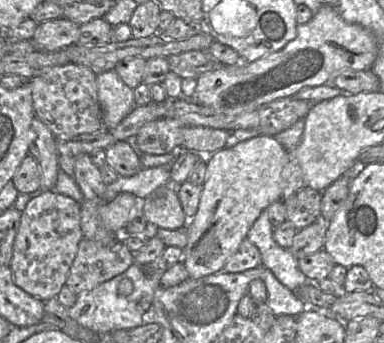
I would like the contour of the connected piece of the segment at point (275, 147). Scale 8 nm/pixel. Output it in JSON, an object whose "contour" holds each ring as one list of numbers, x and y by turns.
{"contour":[[265,134,211,155,198,211,187,224,188,242,183,249,182,262,189,278,198,279,224,270,260,214,273,202,281,200,282,171,288,160,283,146,274,136]]}

